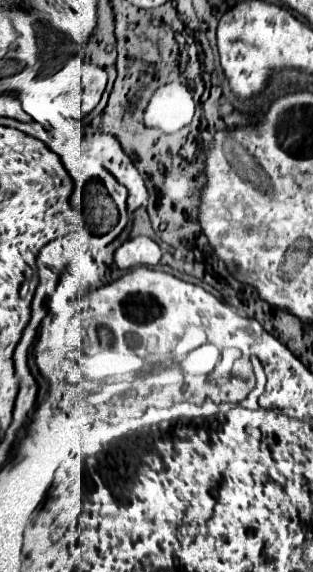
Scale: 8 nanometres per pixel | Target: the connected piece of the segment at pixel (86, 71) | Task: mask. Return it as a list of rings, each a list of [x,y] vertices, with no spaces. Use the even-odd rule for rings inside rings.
[[[84,61],[80,67],[80,91],[84,91],[84,115],[96,107],[104,87],[106,87],[106,71],[94,63]],[[86,101],[94,101],[94,103],[86,103]]]

